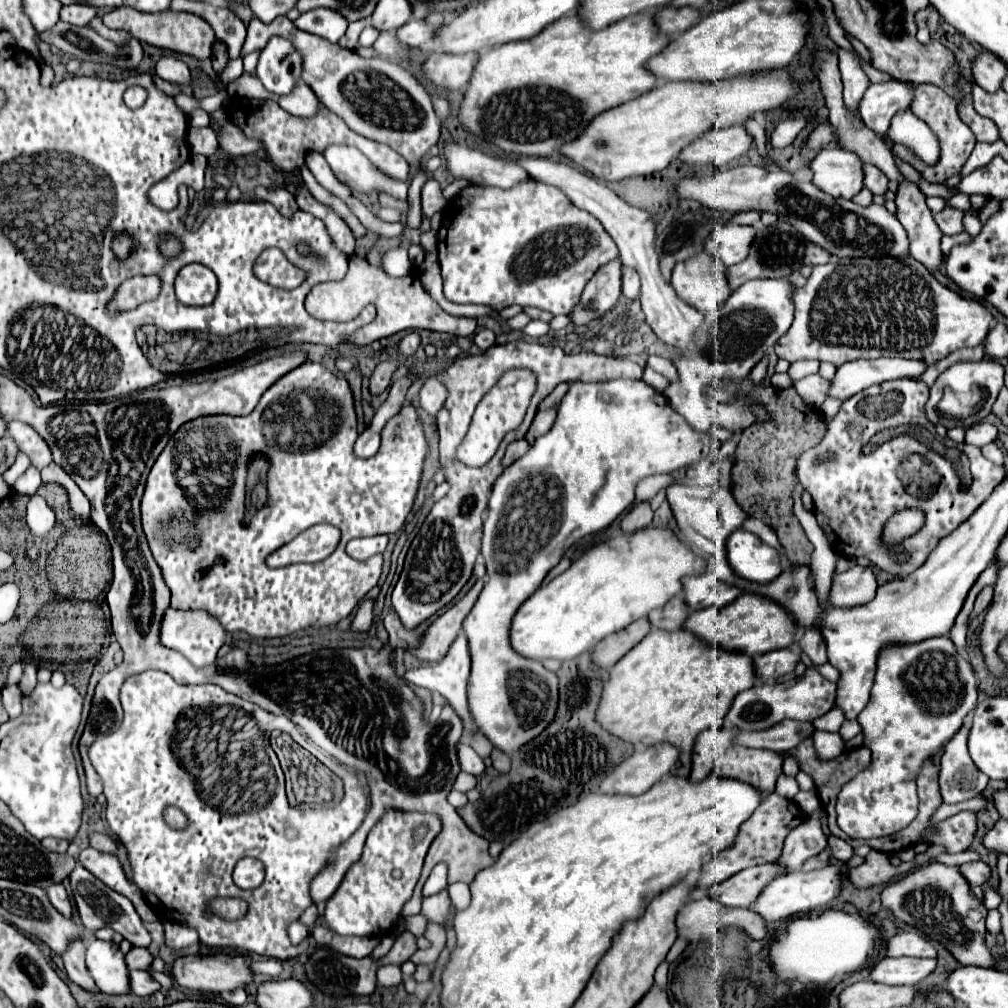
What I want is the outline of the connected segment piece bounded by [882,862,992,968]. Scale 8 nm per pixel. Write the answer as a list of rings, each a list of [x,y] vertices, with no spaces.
[[[930,862],[898,882],[886,884],[882,890],[882,904],[888,908],[896,920],[906,922],[926,934],[926,938],[944,944],[960,964],[976,964],[990,968],[992,954],[984,944],[986,936],[986,906],[978,900],[968,880],[960,874],[960,866],[948,866],[940,862]]]

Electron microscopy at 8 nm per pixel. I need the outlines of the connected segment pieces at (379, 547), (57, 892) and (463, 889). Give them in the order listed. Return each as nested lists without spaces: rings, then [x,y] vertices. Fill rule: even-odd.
[[[377,535],[372,538],[354,538],[348,542],[346,552],[348,556],[352,556],[354,560],[368,560],[370,556],[384,552],[386,544],[389,542],[388,535]]]
[[[52,884],[46,888],[46,894],[48,894],[48,900],[52,902],[52,906],[66,918],[72,916],[72,902],[68,898],[68,892],[64,890],[62,884]]]
[[[464,882],[450,884],[450,886],[448,886],[448,892],[450,892],[452,904],[454,904],[458,910],[462,910],[462,908],[468,906],[468,902],[470,902],[470,890],[468,890],[468,884],[464,884]]]

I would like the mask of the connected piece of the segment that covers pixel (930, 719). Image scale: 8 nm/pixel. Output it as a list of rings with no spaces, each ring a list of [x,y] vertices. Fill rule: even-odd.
[[[930,638],[912,646],[886,648],[878,658],[876,680],[866,708],[858,714],[862,726],[864,746],[872,752],[872,762],[866,770],[846,782],[838,794],[838,826],[850,836],[860,840],[890,836],[906,828],[916,818],[916,778],[922,764],[940,754],[940,750],[956,736],[964,718],[974,710],[978,696],[978,682],[972,664],[958,654],[950,638]]]

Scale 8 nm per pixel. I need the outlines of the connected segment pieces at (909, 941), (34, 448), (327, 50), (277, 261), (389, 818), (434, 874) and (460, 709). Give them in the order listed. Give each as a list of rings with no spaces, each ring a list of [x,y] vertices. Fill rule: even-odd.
[[[902,932],[888,940],[886,944],[888,956],[918,956],[918,958],[936,958],[938,952],[930,940],[922,938],[916,932]]]
[[[8,422],[8,436],[16,440],[18,448],[30,456],[32,466],[38,470],[52,464],[52,452],[48,450],[48,444],[44,438],[40,438],[40,434],[36,434],[36,430],[32,430],[32,426],[24,422]]]
[[[286,16],[272,20],[270,24],[252,18],[248,24],[248,36],[242,46],[240,58],[250,52],[262,50],[270,36],[288,38],[298,50],[304,54],[304,74],[302,80],[314,90],[318,100],[334,114],[338,114],[350,130],[356,134],[376,140],[380,144],[388,144],[394,148],[404,160],[416,168],[416,174],[410,180],[408,190],[408,228],[418,228],[422,222],[422,206],[420,206],[420,190],[428,180],[428,172],[424,168],[424,156],[428,150],[440,140],[440,118],[432,108],[430,94],[424,90],[420,80],[416,80],[408,70],[388,60],[360,58],[354,50],[342,48],[338,44],[330,44],[328,40],[298,30]]]
[[[266,248],[254,262],[258,268],[258,278],[278,286],[278,288],[296,288],[306,280],[306,272],[294,266],[278,248]]]
[[[388,808],[384,818],[370,830],[362,854],[366,874],[346,874],[336,894],[326,902],[324,920],[330,930],[340,936],[386,936],[398,926],[400,910],[412,896],[412,890],[420,878],[424,856],[428,846],[442,830],[440,816],[424,812],[400,812]],[[414,824],[426,824],[428,834],[420,846],[412,844],[410,828]]]
[[[446,862],[438,864],[438,866],[430,872],[430,876],[428,876],[426,884],[424,884],[424,896],[436,894],[436,892],[440,892],[440,890],[444,890],[444,888],[448,886],[448,882],[446,882],[446,872],[448,872]]]
[[[460,634],[454,640],[454,644],[450,646],[450,650],[448,650],[448,654],[446,654],[444,660],[440,660],[438,664],[426,666],[426,668],[408,670],[404,678],[406,678],[406,682],[412,682],[416,686],[440,692],[450,702],[450,706],[458,712],[458,716],[462,718],[464,730],[468,730],[468,732],[474,730],[474,722],[472,722],[470,710],[468,710],[468,696],[466,696],[466,686],[468,686],[468,678],[470,678],[470,648],[468,648],[468,640],[466,640],[464,634]]]

